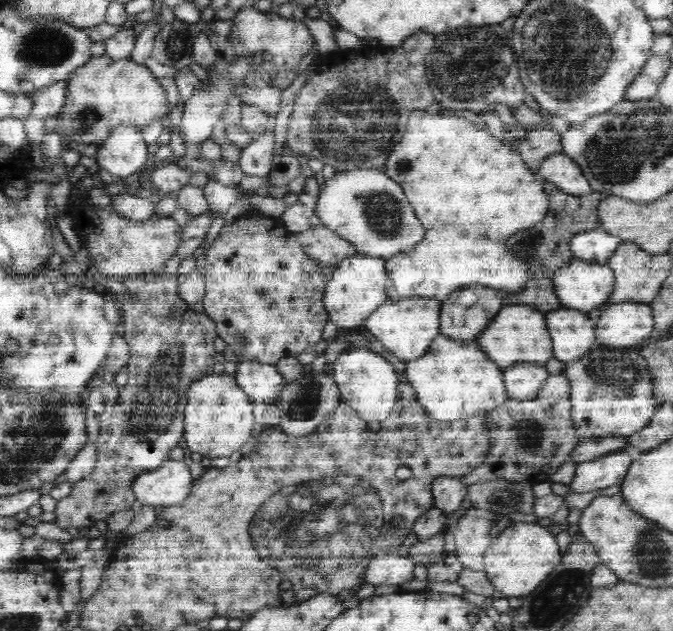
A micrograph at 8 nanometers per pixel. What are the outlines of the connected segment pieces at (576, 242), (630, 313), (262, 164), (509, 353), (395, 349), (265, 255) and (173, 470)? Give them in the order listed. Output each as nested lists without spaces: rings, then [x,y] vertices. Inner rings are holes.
[[[596,228],[575,234],[570,240],[570,251],[576,258],[604,264],[622,243],[616,234]]]
[[[616,302],[602,310],[595,324],[595,342],[612,348],[638,348],[651,340],[653,310],[646,303]]]
[[[273,122],[268,131],[241,150],[241,156],[237,163],[242,173],[247,176],[268,177],[274,156],[274,129]]]
[[[504,305],[474,341],[503,370],[521,363],[545,364],[553,357],[553,342],[544,313],[532,306]]]
[[[408,297],[400,301],[388,299],[365,321],[364,325],[382,346],[400,360],[424,356],[433,340],[441,334],[441,301],[437,298]]]
[[[251,210],[239,216],[232,224],[225,224],[207,250],[203,274],[204,313],[217,324],[218,336],[236,354],[236,363],[256,360],[262,364],[276,365],[282,358],[298,357],[304,350],[318,347],[324,326],[330,320],[323,302],[327,282],[324,281],[322,266],[306,255],[296,233],[274,228],[274,220]],[[278,236],[288,236],[288,242],[272,242]],[[236,339],[246,339],[246,346],[237,346]]]
[[[169,459],[159,468],[139,473],[131,489],[143,506],[172,506],[190,494],[192,480],[184,461]]]

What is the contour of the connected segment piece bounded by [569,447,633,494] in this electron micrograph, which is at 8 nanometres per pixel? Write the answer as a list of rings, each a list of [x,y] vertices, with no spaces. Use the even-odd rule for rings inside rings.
[[[623,447],[622,450],[604,454],[594,461],[578,463],[576,474],[569,484],[570,492],[582,494],[582,492],[596,492],[610,486],[619,486],[632,462],[630,454]]]

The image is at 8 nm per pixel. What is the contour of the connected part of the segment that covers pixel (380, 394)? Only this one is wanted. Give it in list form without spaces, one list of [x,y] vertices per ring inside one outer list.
[[[352,348],[352,352],[344,352],[333,363],[333,379],[339,388],[341,402],[348,404],[354,409],[362,420],[386,420],[390,413],[396,408],[396,390],[398,390],[398,372],[394,370],[392,364],[386,358],[378,356],[376,352],[370,352],[370,349]]]

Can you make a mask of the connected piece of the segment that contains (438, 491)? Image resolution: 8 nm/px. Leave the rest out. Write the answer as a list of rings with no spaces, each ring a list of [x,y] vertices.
[[[438,477],[434,480],[431,489],[435,500],[433,506],[443,510],[447,514],[451,514],[460,509],[460,507],[463,506],[463,502],[466,500],[467,487],[458,477]]]

